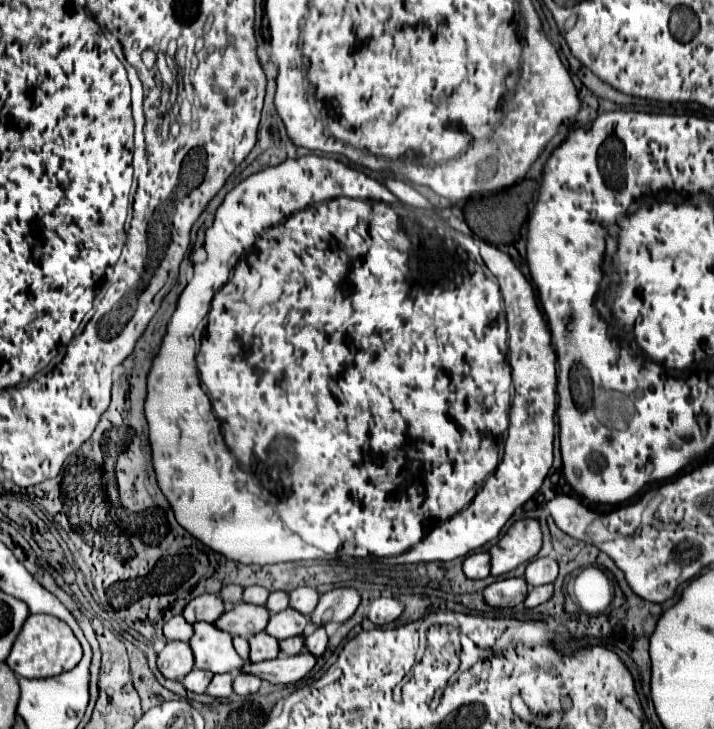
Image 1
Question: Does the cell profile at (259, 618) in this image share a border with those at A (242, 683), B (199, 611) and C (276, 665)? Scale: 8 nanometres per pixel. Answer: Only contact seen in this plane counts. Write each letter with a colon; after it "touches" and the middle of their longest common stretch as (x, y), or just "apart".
A: apart
B: touches (219, 616)
C: apart

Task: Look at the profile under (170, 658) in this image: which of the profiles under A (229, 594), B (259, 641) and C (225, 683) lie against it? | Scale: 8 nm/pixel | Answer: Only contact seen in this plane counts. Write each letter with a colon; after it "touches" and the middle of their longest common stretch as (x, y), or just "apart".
A: apart
B: apart
C: apart

